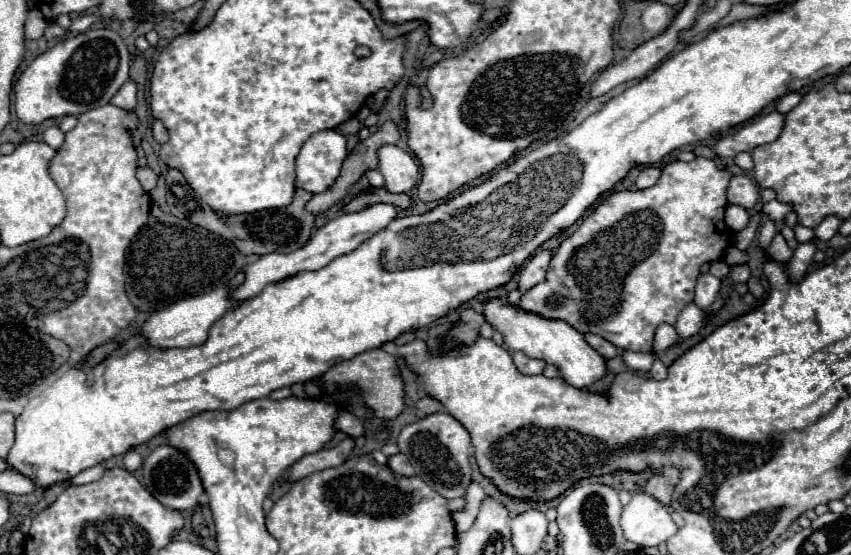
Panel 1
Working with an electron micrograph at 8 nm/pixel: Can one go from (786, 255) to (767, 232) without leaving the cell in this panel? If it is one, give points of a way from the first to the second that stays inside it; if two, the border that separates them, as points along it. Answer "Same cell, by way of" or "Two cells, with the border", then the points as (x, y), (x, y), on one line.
Two cells, with the border (767, 254), (768, 247), (770, 246), (770, 243), (772, 242), (772, 239), (774, 238), (775, 232), (777, 230)

